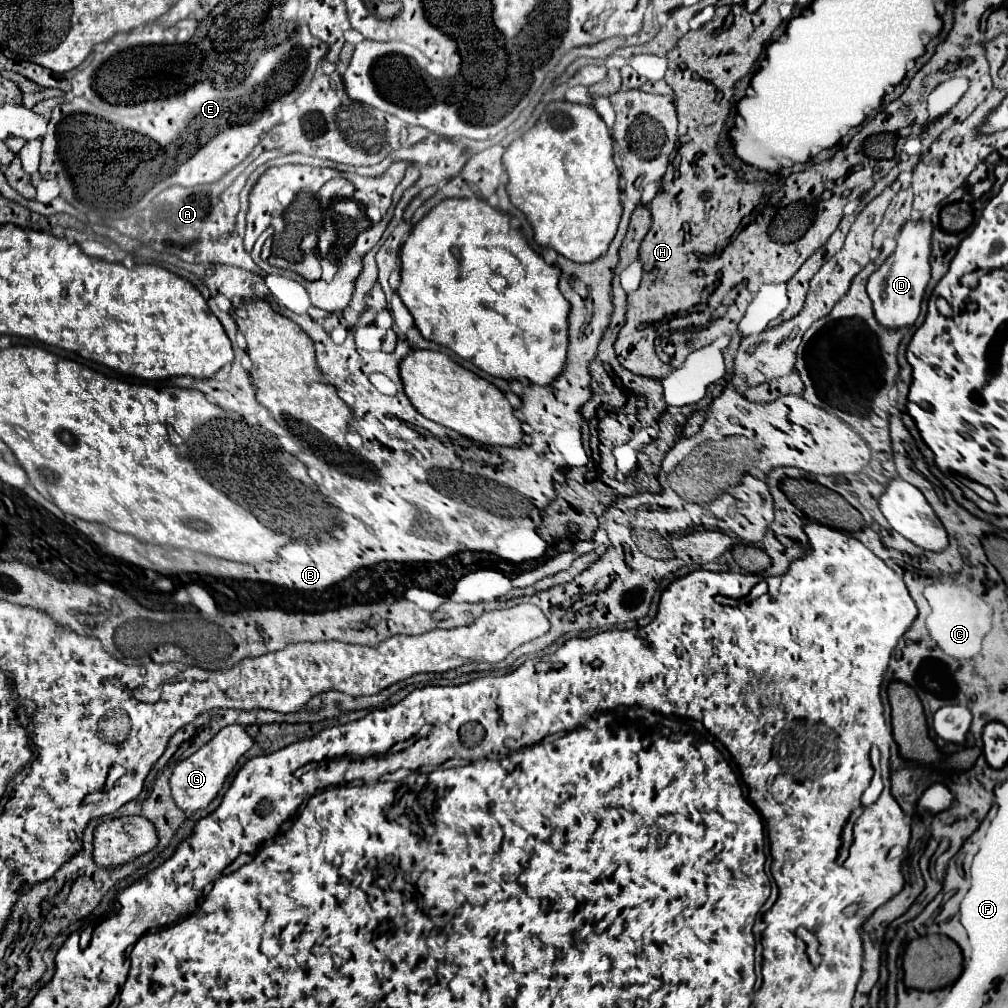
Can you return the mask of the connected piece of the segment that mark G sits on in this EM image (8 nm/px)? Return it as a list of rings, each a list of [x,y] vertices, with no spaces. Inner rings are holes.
[[[229,724],[225,728],[221,728],[201,750],[197,750],[193,756],[181,760],[171,776],[171,792],[173,792],[173,800],[175,804],[185,810],[185,814],[191,814],[199,808],[205,808],[215,796],[217,792],[223,788],[225,778],[233,772],[233,768],[237,766],[239,758],[253,746],[251,736],[245,732],[243,726],[239,724]],[[221,742],[225,742],[225,748],[219,748]]]

